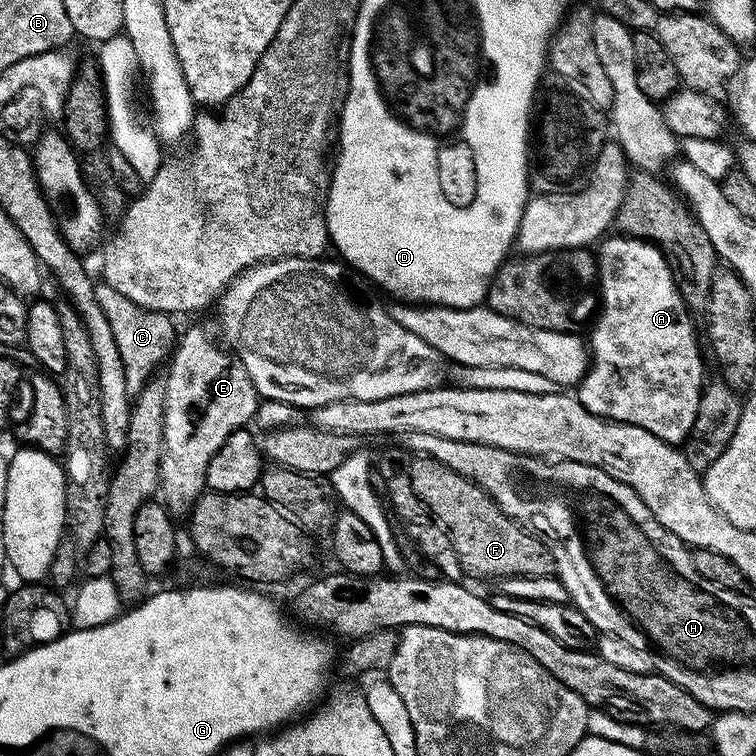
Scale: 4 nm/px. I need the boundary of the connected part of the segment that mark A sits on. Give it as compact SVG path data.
M623 234L612 235L605 235L599 241L600 253L594 256L598 311L591 321L592 333L586 336L590 367L580 379L578 399L586 410L590 410L590 414L601 416L603 420L633 424L642 430L650 430L650 434L670 445L680 446L687 440L694 418L698 418L698 402L706 383L704 360L700 357L700 344L696 341L696 328L692 325L693 313L684 302L668 259L655 244Z

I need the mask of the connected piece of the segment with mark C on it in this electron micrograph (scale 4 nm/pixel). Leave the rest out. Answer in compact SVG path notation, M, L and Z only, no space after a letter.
M100 282L97 283L95 287L98 304L102 308L102 313L106 314L106 321L110 324L111 330L113 330L114 340L118 346L118 353L121 354L122 362L125 364L126 386L128 387L129 393L140 393L141 390L144 389L144 385L153 379L155 372L152 371L154 371L160 363L160 367L165 363L166 357L173 347L174 336L172 340L172 324L168 321L171 319L162 312L142 310L133 300L127 300L118 290L114 290L108 284Z

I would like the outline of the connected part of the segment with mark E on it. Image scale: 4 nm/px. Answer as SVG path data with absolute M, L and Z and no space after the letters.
M188 328L181 340L179 337L166 364L164 449L158 492L173 514L191 513L193 504L206 490L210 460L235 431L251 425L252 415L262 405L262 397L256 393L239 356L217 344L206 329Z

